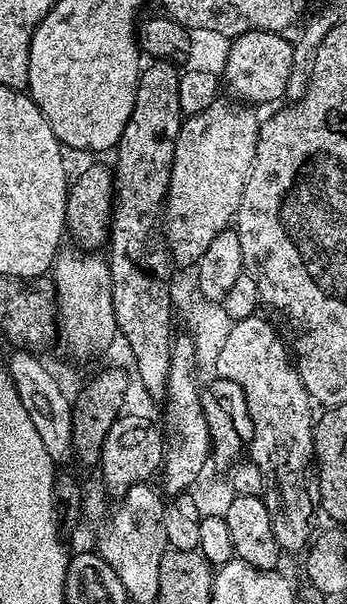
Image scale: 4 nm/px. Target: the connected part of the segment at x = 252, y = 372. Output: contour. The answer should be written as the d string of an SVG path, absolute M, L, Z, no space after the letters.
M255 315L234 322L215 361L214 370L224 380L241 387L244 393L246 411L252 423L248 457L260 469L260 495L268 507L277 545L287 554L303 552L314 533L314 509L316 513L312 486L314 405L277 328L261 317Z

